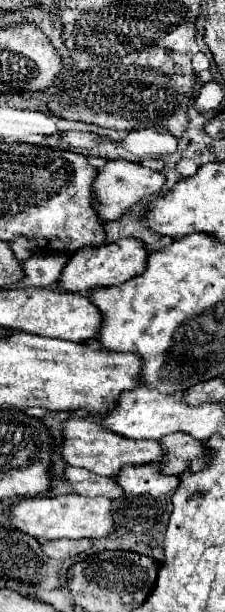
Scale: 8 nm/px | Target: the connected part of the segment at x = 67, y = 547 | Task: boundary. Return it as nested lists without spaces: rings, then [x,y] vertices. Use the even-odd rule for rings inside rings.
[[[50,540],[46,544],[42,544],[42,552],[48,558],[70,558],[70,556],[78,556],[84,550],[88,550],[92,546],[92,540]]]

